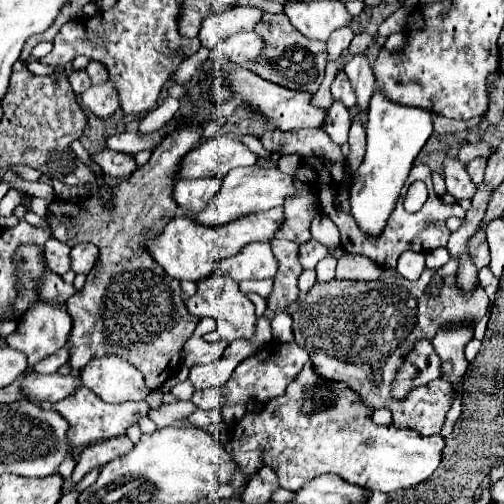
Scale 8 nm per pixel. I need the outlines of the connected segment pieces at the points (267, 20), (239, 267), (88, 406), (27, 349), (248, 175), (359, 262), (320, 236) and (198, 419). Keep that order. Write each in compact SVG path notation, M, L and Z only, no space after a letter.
M264 14L260 26L256 26L254 32L262 38L264 50L252 64L246 66L248 70L288 90L302 90L310 94L318 90L326 68L326 42L312 42L304 38L284 14Z
M252 242L234 254L232 258L224 258L220 262L222 274L230 276L234 282L242 280L264 280L274 278L276 274L276 258L272 258L272 248L268 242Z
M76 388L74 394L58 400L52 404L52 408L68 420L70 428L68 428L68 446L72 448L86 448L88 444L100 442L100 440L108 440L112 436L120 436L126 432L126 428L134 422L138 422L140 416L148 414L148 404L144 400L140 402L122 402L122 404L108 404L100 398L96 398L96 394L92 394L92 390L88 388Z
M36 302L28 314L24 314L24 318L20 318L18 322L18 330L14 334L10 334L6 338L8 346L14 348L14 350L20 350L28 356L28 368L32 368L36 362L48 358L50 354L54 354L60 346L66 344L68 340L68 334L72 330L72 318L70 314L66 312L66 306L64 304L50 304L50 302Z
M250 166L250 168L236 168L232 170L224 182L216 198L208 202L208 206L196 216L196 220L206 222L206 226L222 226L232 222L232 218L240 218L244 214L262 212L270 208L278 208L284 204L288 196L294 196L294 178L290 174L280 172L278 168L264 168L264 166Z
M344 254L336 266L336 278L352 280L378 280L384 268L360 254Z
M316 214L316 218L312 220L312 238L322 242L326 248L336 248L340 246L340 234L338 228L334 226L334 222L324 216L324 214Z
M198 408L188 416L188 422L196 428L204 428L204 426L222 422L222 414L220 414L220 410L200 410Z

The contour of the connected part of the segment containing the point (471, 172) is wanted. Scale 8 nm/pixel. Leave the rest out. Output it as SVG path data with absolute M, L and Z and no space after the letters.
M476 158L476 160L472 160L466 166L466 172L468 172L468 176L472 178L474 184L480 184L482 182L482 178L484 178L484 166L486 166L486 160L484 158Z

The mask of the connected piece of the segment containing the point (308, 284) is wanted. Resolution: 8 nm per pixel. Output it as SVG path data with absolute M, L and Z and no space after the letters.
M304 270L298 279L298 287L299 287L299 295L298 302L296 304L292 304L286 312L288 314L292 314L294 312L294 308L303 302L308 290L314 285L316 282L316 271L314 270Z

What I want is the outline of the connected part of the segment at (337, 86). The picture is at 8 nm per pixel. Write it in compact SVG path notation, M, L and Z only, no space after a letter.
M340 72L336 76L336 80L332 82L332 98L342 102L346 108L354 108L356 106L356 96L352 94L352 86L348 82L348 76L344 72Z

